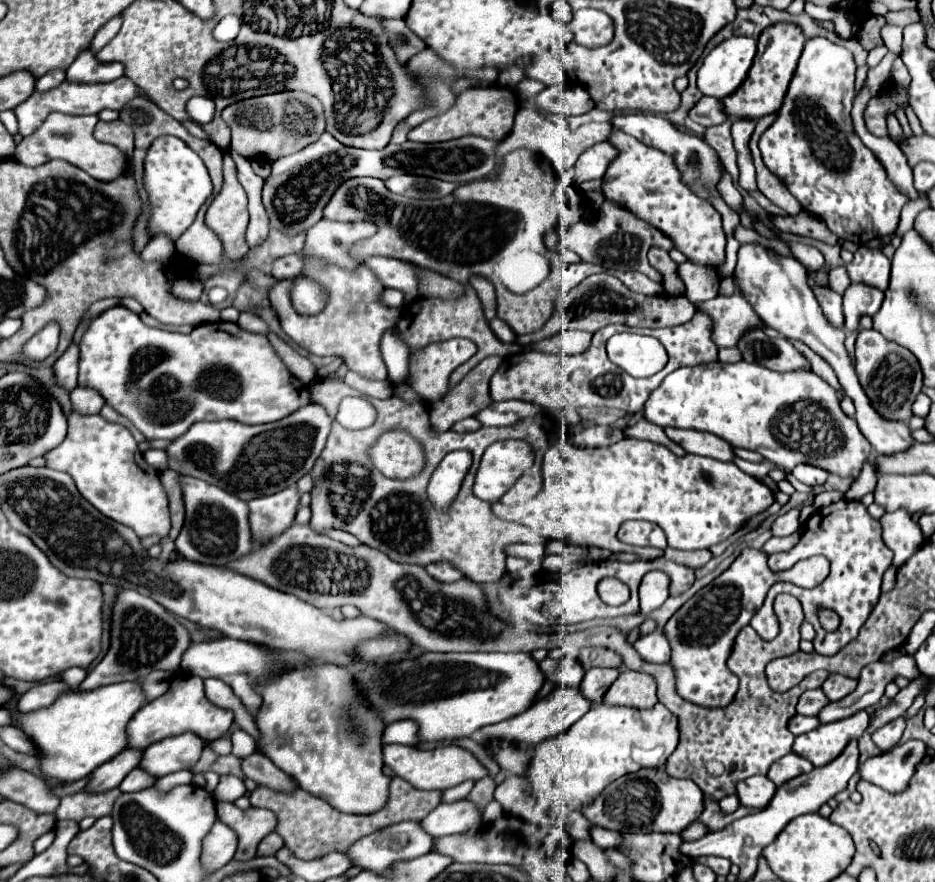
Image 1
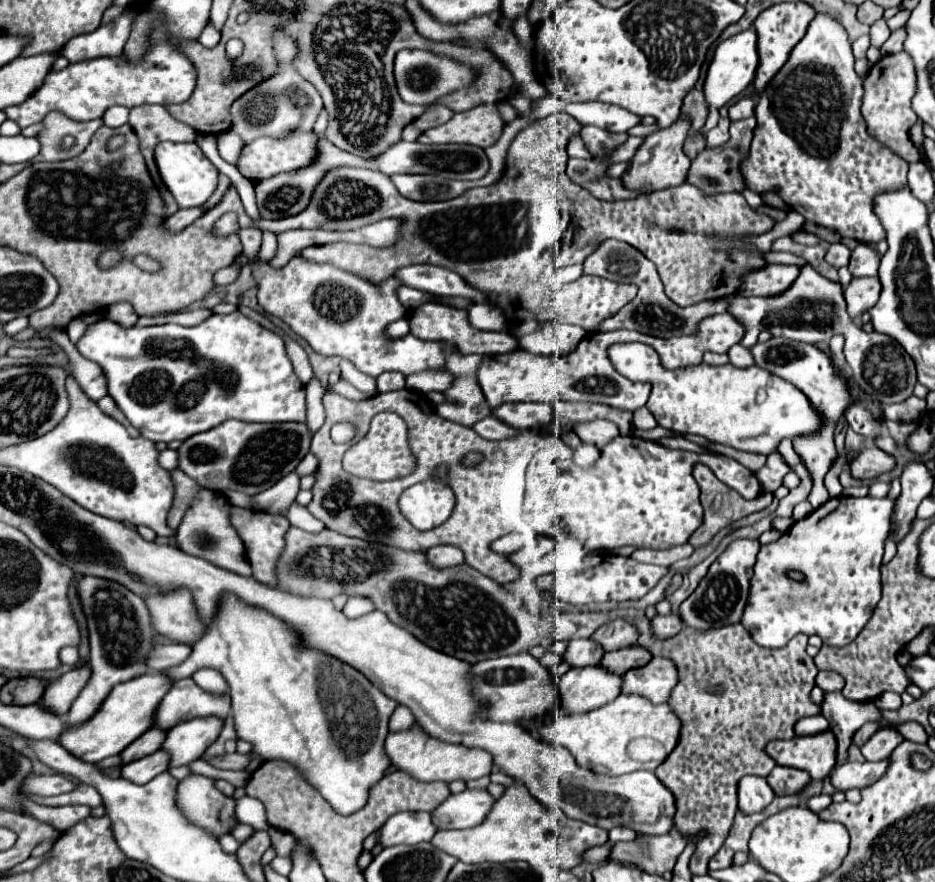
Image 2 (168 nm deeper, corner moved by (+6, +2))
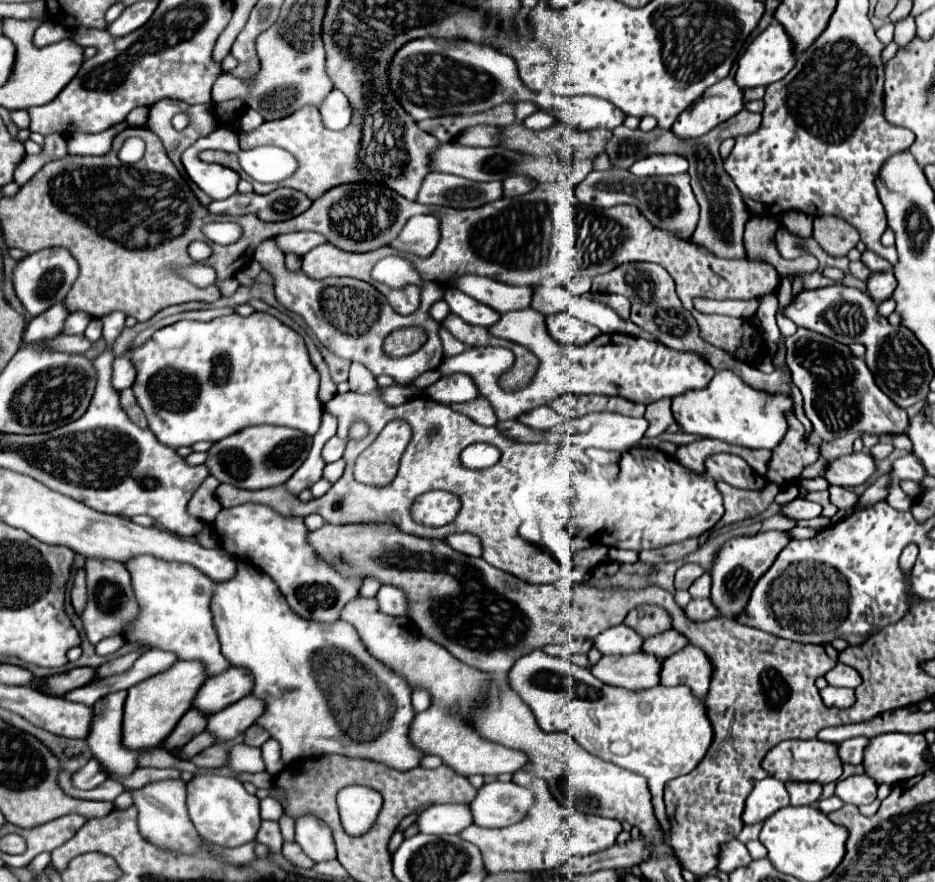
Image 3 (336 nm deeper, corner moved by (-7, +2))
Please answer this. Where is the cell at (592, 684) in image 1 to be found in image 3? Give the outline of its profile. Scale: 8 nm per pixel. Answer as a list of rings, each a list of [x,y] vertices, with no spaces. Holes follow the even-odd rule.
[[[667,629],[667,631],[659,633],[659,635],[653,635],[653,637],[645,639],[643,649],[647,649],[647,653],[655,653],[655,655],[667,659],[669,655],[681,651],[687,645],[689,645],[687,637],[683,637],[677,629]]]

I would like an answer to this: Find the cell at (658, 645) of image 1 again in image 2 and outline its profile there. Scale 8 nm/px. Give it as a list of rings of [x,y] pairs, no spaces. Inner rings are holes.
[[[656,615],[650,621],[650,627],[656,639],[670,639],[682,631],[682,621],[678,615]]]

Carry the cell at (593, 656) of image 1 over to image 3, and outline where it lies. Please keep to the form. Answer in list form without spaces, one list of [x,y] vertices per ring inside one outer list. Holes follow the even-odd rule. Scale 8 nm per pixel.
[[[639,605],[635,607],[625,621],[627,625],[631,625],[631,629],[635,629],[641,637],[653,637],[655,633],[663,633],[667,629],[671,629],[671,617],[667,613],[667,609],[663,609],[661,605]]]

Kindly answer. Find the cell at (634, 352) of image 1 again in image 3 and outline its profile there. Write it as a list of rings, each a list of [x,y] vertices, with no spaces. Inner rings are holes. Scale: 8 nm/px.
[[[731,371],[715,373],[711,387],[707,389],[701,389],[695,393],[683,393],[683,397],[673,399],[673,417],[685,433],[697,433],[701,437],[719,439],[719,441],[727,441],[727,443],[751,447],[751,449],[773,449],[775,445],[779,445],[779,441],[787,433],[787,421],[783,419],[783,413],[791,409],[793,409],[791,397],[787,395],[767,397],[767,393],[755,393],[755,389],[751,389],[749,385],[743,385],[743,381],[739,381],[739,377],[735,377],[735,373]]]

